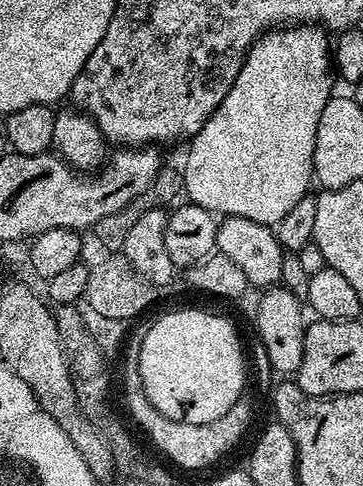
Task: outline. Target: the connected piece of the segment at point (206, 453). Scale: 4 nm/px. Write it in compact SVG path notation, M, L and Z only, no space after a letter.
M137 323L135 336L130 342L125 341L123 345L125 358L121 361L119 380L128 384L129 405L132 406L132 410L127 414L128 420L133 420L149 436L150 443L158 449L156 452L166 462L174 461L181 469L205 469L208 465L215 464L220 457L227 456L240 443L241 436L249 429L249 420L253 417L253 405L248 399L236 401L231 411L227 411L227 415L219 415L219 419L214 419L212 423L179 423L155 411L155 407L143 391L139 375L139 351L145 338L145 331L146 326Z

